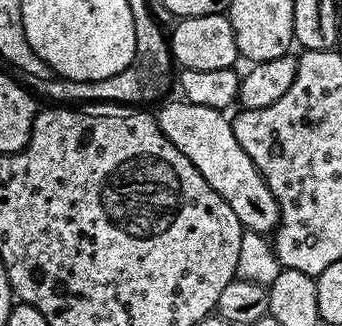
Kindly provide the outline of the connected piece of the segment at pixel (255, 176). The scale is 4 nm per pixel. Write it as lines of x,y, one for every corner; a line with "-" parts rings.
175,98
158,112
162,134
182,154
198,168
198,173
222,198
226,198
226,206
238,214
238,222
249,232
271,233
280,222
280,207
270,194
270,186
262,178
262,174
254,166
250,154
238,146
238,138
234,138
231,119
221,109
210,106
194,106
189,100

